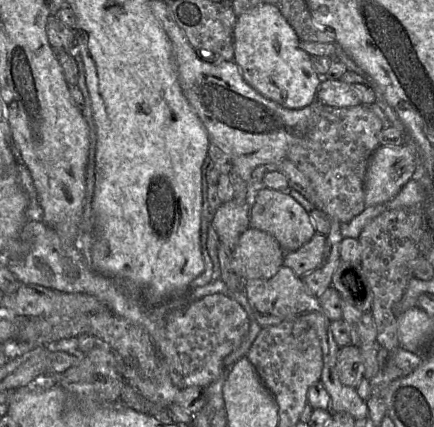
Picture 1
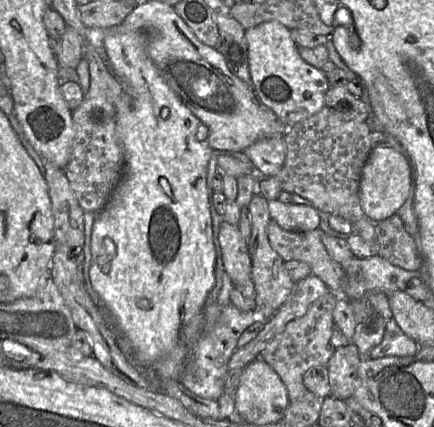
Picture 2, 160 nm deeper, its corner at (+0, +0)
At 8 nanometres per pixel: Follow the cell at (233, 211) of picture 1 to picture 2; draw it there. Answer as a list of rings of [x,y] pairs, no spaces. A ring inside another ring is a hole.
[[[223,221],[220,225],[218,240],[222,262],[232,283],[238,285],[251,280],[252,263],[247,241],[239,227]]]

